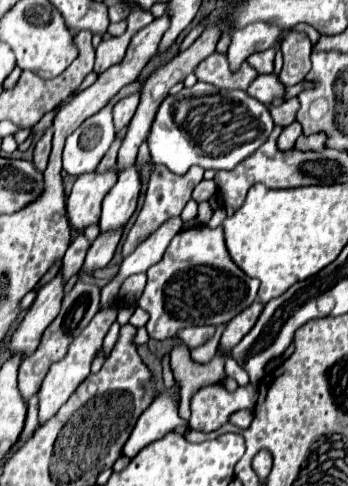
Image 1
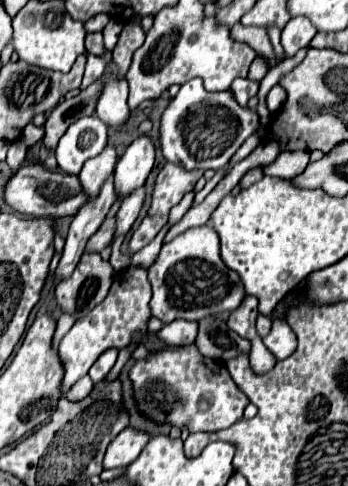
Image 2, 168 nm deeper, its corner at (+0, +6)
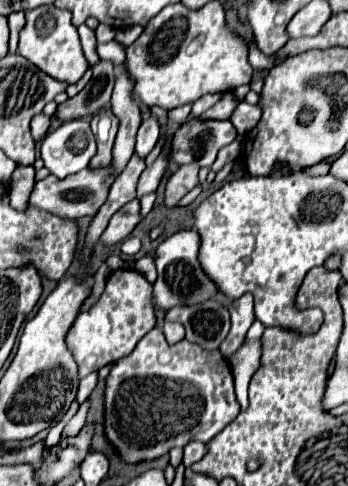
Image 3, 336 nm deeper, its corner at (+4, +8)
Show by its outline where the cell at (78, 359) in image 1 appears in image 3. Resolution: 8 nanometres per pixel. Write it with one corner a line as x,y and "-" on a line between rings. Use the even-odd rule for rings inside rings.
132,268
114,270
108,280
100,300
86,312
80,312
72,328
68,330
66,344
78,364
78,378
100,370
108,362
116,362
128,356
138,340
150,332
156,324
156,314
152,308
152,284

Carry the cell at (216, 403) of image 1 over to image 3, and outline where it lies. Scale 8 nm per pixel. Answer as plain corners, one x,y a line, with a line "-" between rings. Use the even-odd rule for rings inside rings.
152,328
138,344
136,348
126,356
126,358
120,358
112,372
108,374
106,378
106,436
108,440
114,444
114,448
122,454
122,458
126,462
140,462
140,460
154,460
162,454
166,454
170,448
174,446
184,446
192,440
200,440
200,442
208,442
210,438
214,438
226,424
230,424
240,412
240,404
236,402
236,396
234,396
234,378
232,378
232,372
230,372
230,366
228,366
228,360
220,354
220,350
212,350
212,352
206,352
204,348
200,348
198,344
192,344
188,340
180,340
178,344
170,346
162,334
160,328

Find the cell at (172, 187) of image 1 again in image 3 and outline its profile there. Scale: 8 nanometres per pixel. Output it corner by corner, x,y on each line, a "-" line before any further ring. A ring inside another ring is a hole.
198,164
178,166
166,180
164,188
164,204
166,208
174,208
184,194
188,194
198,184

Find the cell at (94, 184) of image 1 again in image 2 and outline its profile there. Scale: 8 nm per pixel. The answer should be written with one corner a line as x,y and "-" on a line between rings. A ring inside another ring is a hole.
108,144
96,158
90,158
84,164
84,170
78,174
84,192
88,192
90,200
96,198
96,194
100,192
100,186
104,184
104,178
108,178
108,174
114,172
116,166
116,150
112,144

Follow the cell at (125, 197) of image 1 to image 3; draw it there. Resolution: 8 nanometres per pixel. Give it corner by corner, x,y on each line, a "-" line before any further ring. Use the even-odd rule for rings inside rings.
154,116
148,118
148,120
144,120
144,122
140,124
140,130
138,130
138,136
136,136
134,154
140,156
140,158
146,158
146,156
150,154
150,150
156,146
158,136
160,136
158,120
156,120

